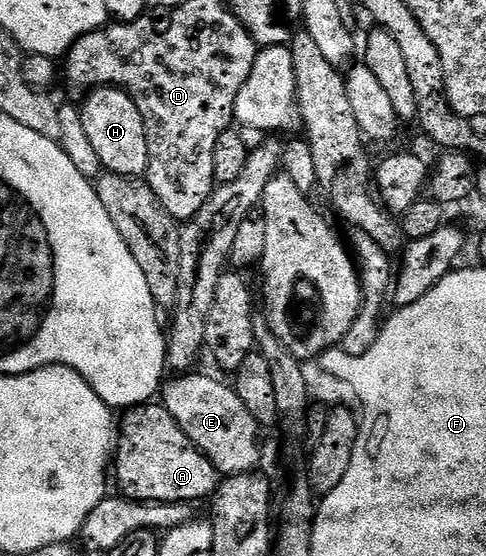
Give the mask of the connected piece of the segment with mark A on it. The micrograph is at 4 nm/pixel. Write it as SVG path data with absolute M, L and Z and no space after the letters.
M131 408L117 426L117 441L113 447L113 482L119 485L118 493L122 497L130 498L132 502L150 502L152 504L166 504L178 502L180 504L196 504L204 498L210 499L214 495L221 475L213 464L203 457L201 451L193 445L166 409L147 410L151 408Z

